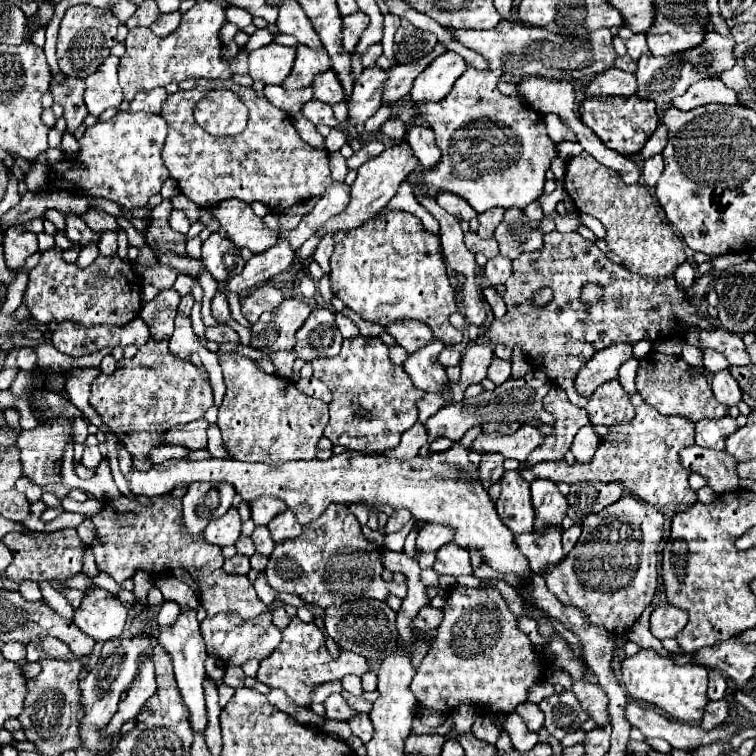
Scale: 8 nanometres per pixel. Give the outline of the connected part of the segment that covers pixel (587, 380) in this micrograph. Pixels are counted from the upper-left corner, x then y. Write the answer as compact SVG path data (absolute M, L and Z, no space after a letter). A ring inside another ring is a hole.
M615 343L611 347L605 347L603 351L595 353L589 363L585 363L577 377L575 377L575 389L583 397L591 397L595 389L607 381L617 379L617 371L623 361L631 359L631 345L627 343Z

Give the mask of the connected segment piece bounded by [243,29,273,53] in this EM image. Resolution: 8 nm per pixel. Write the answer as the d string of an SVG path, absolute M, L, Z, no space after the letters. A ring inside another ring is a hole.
M255 29L253 35L251 35L251 39L249 39L249 43L247 43L247 47L243 49L243 53L249 53L253 49L259 49L259 47L271 43L271 41L273 41L273 35L269 33L269 29Z

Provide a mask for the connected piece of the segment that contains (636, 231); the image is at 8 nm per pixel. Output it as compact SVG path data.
M583 151L567 161L565 191L573 199L579 213L593 215L605 225L607 247L625 261L625 267L631 273L649 277L671 275L675 273L677 263L687 259L681 239L675 235L665 217L661 217L653 191L645 183L625 185L615 171L607 169L595 157L587 155L587 151Z

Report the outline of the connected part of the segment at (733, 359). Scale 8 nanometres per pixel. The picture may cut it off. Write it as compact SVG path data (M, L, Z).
M693 327L687 335L687 343L695 345L699 349L711 347L711 349L723 353L731 367L745 367L751 363L747 351L745 351L743 339L739 335L731 335L729 331L723 331L723 329L699 331L699 327Z

